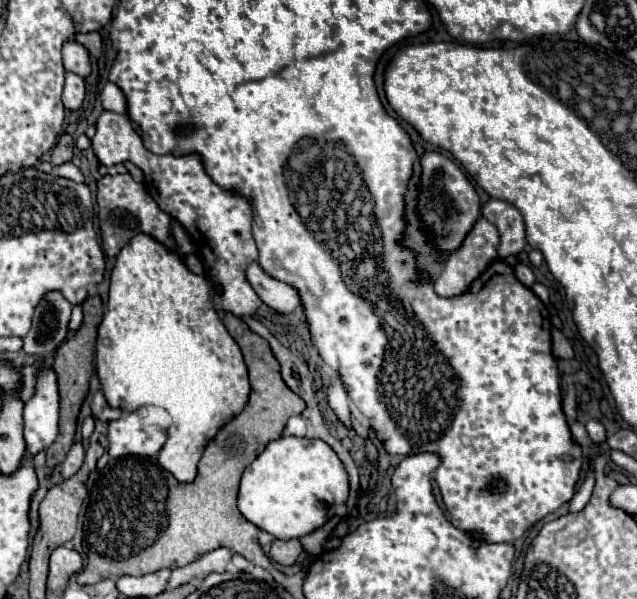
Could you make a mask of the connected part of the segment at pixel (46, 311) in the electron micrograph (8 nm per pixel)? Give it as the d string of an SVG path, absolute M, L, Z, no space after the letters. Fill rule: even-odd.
M47 292L37 304L33 314L33 326L23 338L23 350L27 354L41 354L51 358L55 348L67 336L67 322L71 316L71 304L61 292ZM41 310L41 312L39 312Z

